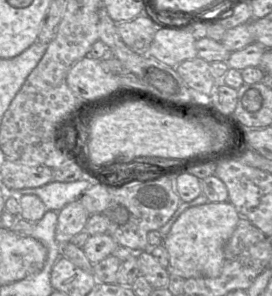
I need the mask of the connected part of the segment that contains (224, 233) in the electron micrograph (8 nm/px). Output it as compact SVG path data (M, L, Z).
M208 202L185 210L174 222L163 244L169 254L171 270L184 278L218 277L224 264L224 247L235 231L241 215L231 202Z

